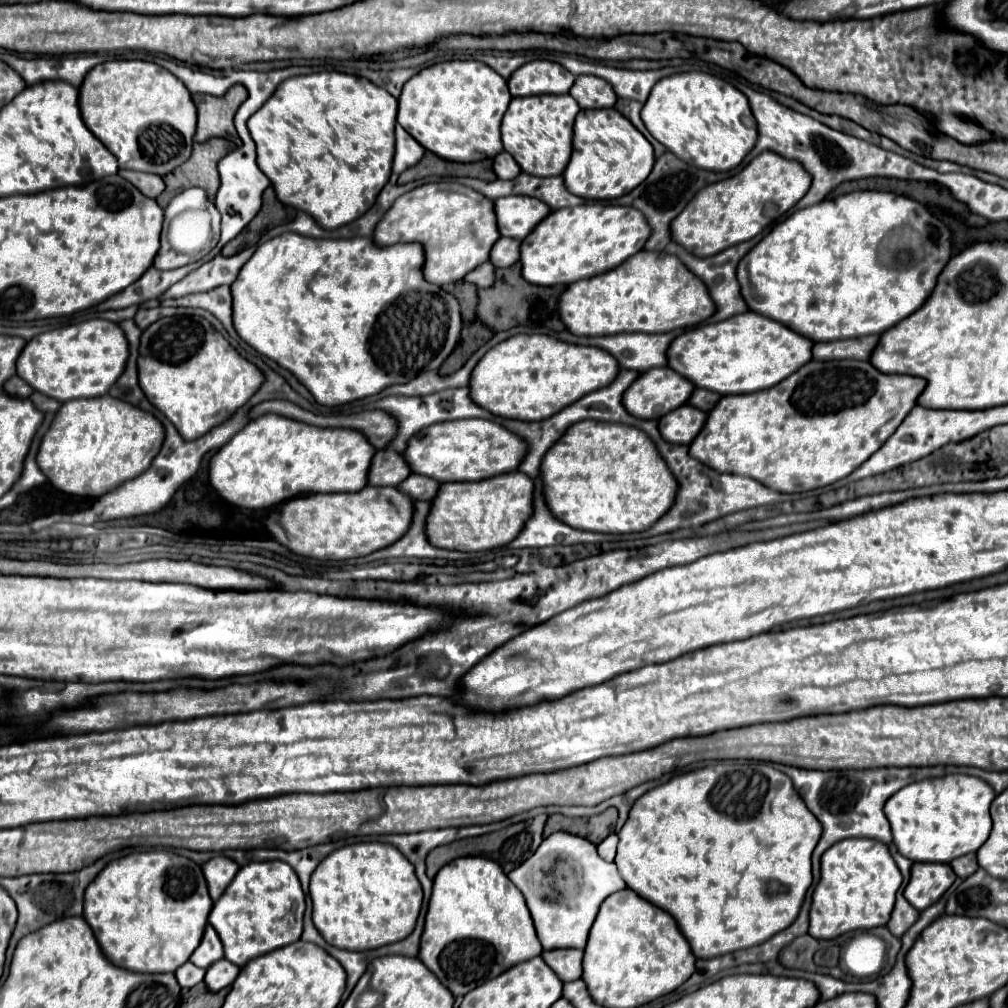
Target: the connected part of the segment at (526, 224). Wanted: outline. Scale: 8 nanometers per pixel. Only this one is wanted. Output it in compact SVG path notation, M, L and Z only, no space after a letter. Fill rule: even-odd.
M509 195L493 201L501 237L523 239L551 209L535 197Z

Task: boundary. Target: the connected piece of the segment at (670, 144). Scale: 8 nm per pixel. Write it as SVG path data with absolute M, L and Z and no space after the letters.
M679 73L679 75L671 75L671 77L663 77L661 81L657 81L649 93L647 103L643 105L641 111L641 119L647 127L647 131L659 141L663 143L673 155L677 155L681 161L695 165L699 169L707 169L707 171L731 171L735 167L741 165L741 161L745 159L745 155L753 149L755 141L757 141L757 125L755 119L751 115L747 97L735 89L731 83L713 77L709 73Z

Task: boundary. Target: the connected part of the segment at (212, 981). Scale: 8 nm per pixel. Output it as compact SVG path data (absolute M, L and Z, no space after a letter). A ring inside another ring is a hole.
M221 959L217 963L213 963L207 973L205 973L205 985L211 989L211 991L221 991L225 987L229 987L235 977L239 973L239 967L233 965L231 961L227 959Z

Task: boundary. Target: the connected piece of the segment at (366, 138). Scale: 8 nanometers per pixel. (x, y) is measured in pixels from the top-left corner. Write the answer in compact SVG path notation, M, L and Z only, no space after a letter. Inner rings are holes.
M323 71L283 81L273 97L247 121L247 127L259 149L257 165L269 177L277 199L309 213L325 229L335 229L361 217L389 181L395 153L395 115L397 99L369 79Z

